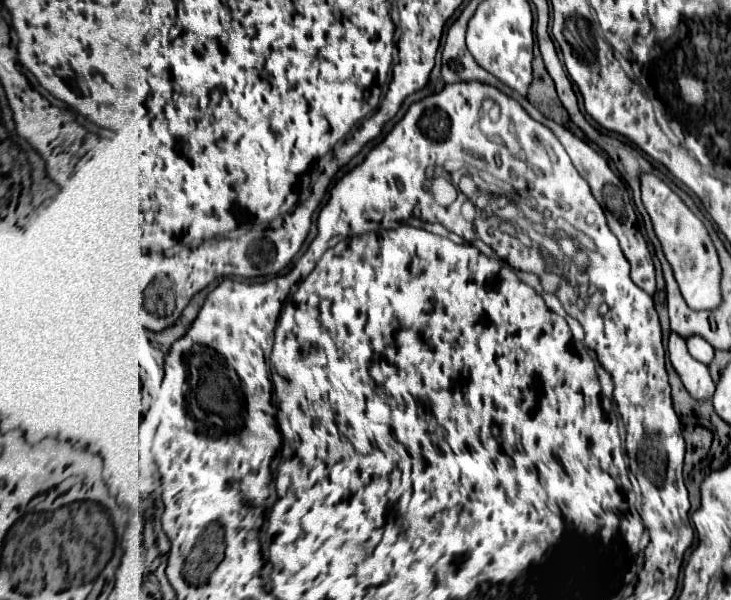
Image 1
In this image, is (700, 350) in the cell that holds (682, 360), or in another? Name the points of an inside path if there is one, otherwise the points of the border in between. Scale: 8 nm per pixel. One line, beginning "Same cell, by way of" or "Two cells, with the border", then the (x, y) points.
Two cells, with the border (687, 339), (688, 349), (691, 353), (691, 356), (693, 356), (695, 360), (698, 360), (699, 362), (705, 364), (705, 366), (709, 367)

